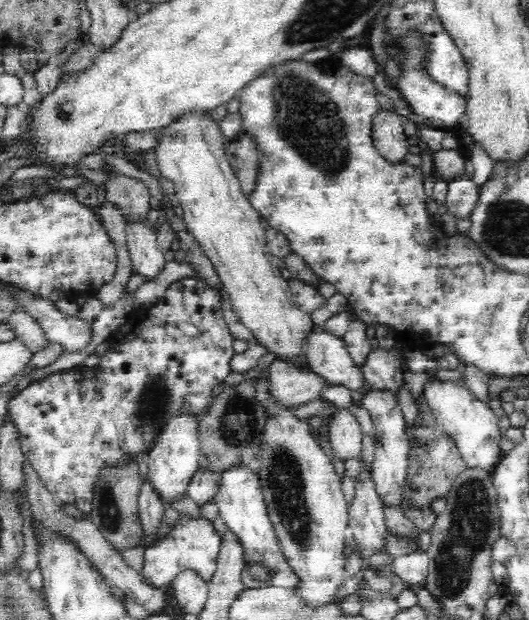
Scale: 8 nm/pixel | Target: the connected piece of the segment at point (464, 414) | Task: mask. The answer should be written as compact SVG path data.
M433 379L425 383L422 394L437 424L453 439L468 468L481 468L491 472L502 458L503 451L499 448L501 439L498 418L492 409L479 401L465 385L453 381Z

